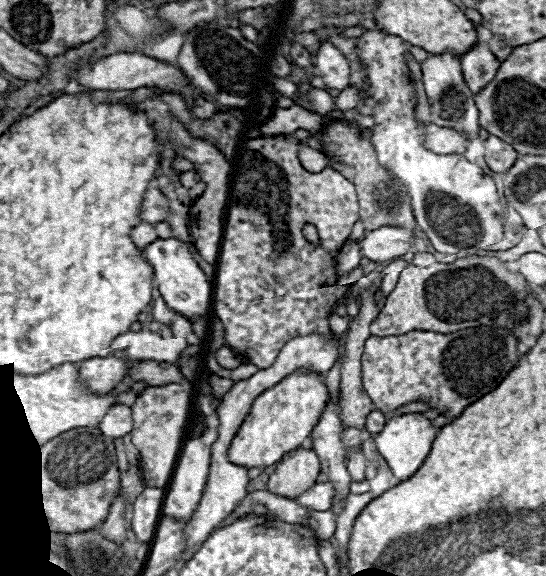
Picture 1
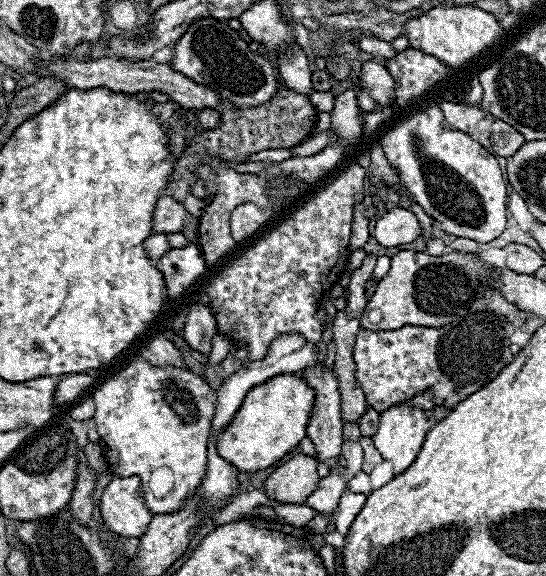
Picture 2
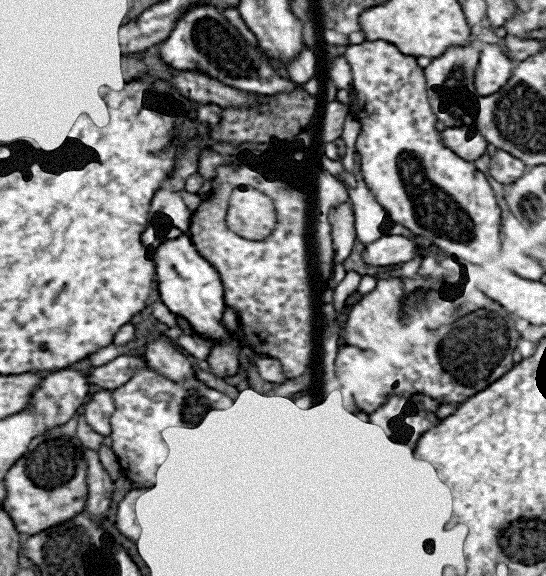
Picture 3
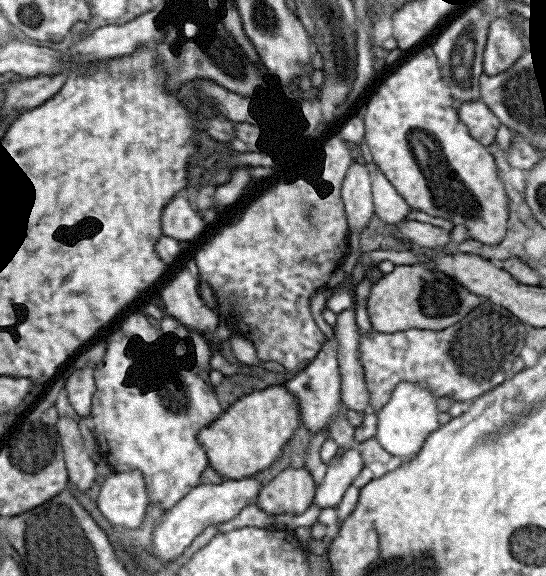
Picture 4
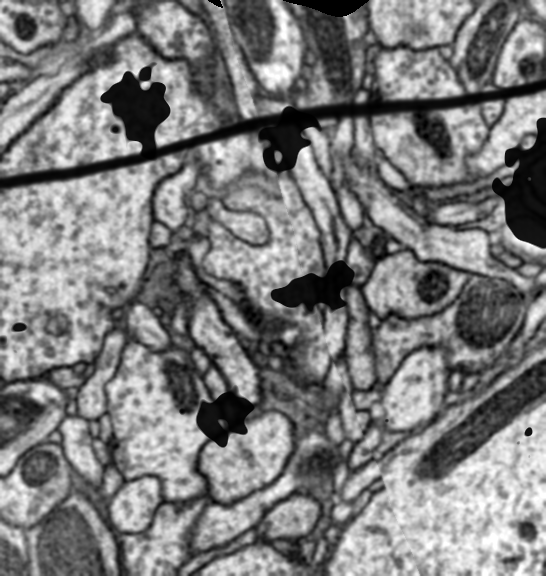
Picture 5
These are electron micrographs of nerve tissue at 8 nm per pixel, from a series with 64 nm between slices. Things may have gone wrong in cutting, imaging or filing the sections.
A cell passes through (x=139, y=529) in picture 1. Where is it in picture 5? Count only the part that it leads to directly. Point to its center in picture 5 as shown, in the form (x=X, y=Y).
(x=132, y=511)

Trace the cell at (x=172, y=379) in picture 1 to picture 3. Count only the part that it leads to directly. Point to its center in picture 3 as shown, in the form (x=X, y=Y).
(x=111, y=376)

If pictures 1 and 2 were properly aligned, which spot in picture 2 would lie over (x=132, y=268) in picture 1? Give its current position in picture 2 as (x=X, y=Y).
(x=140, y=277)

